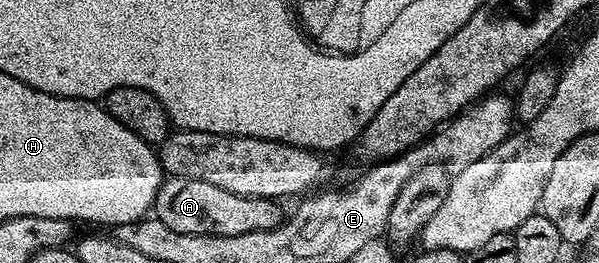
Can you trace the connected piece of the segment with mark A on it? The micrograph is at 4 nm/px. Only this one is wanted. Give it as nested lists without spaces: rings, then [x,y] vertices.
[[[169,177],[161,184],[153,211],[155,218],[163,221],[167,229],[175,229],[175,233],[235,237],[280,226],[283,222],[281,206],[280,202],[271,199],[239,197],[235,193],[227,193],[227,189],[215,189],[215,185],[207,185],[207,181]]]

